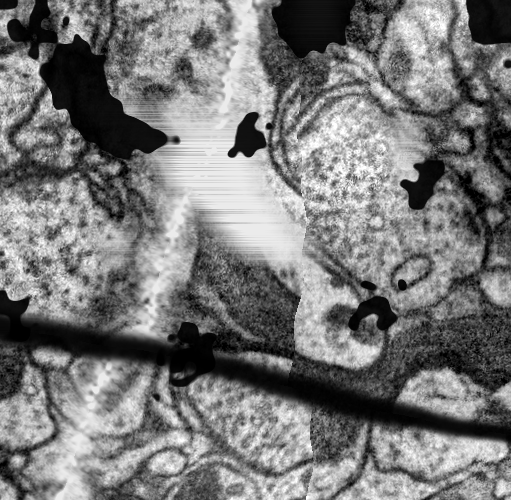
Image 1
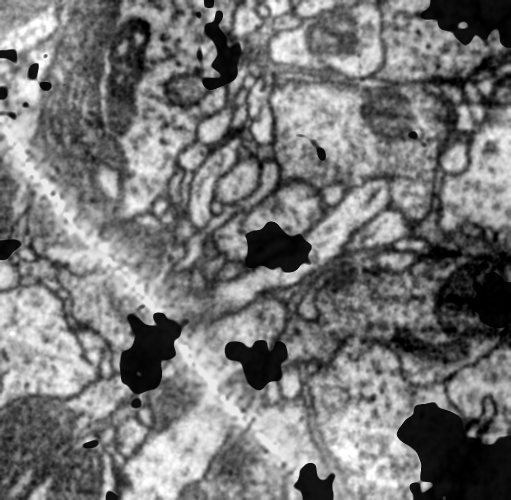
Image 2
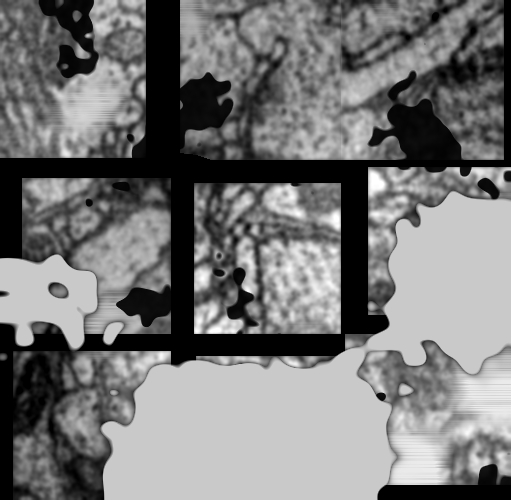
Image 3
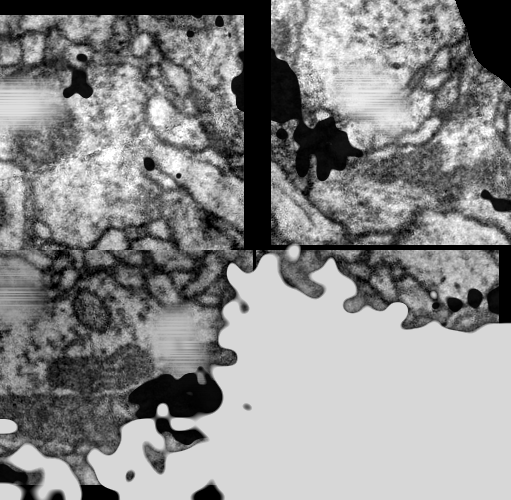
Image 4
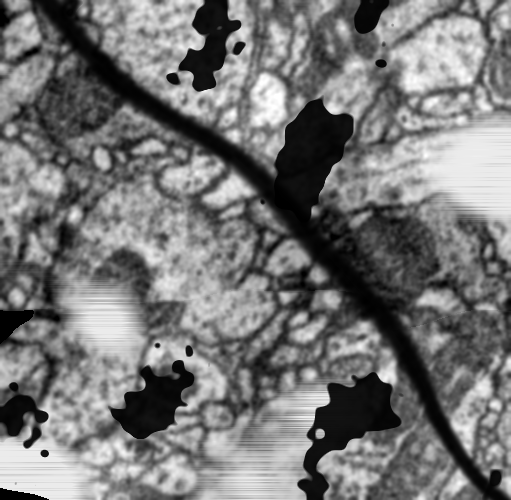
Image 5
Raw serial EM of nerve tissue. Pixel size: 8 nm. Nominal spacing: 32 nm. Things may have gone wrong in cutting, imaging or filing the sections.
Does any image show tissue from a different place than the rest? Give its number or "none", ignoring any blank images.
1

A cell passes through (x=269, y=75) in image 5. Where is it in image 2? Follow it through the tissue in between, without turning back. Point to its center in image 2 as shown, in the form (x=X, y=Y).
(x=290, y=379)

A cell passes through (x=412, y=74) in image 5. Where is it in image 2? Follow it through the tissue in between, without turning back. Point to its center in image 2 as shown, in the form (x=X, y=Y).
(x=190, y=428)

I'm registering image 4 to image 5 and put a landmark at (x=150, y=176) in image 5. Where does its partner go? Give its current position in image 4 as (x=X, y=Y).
(x=154, y=95)

